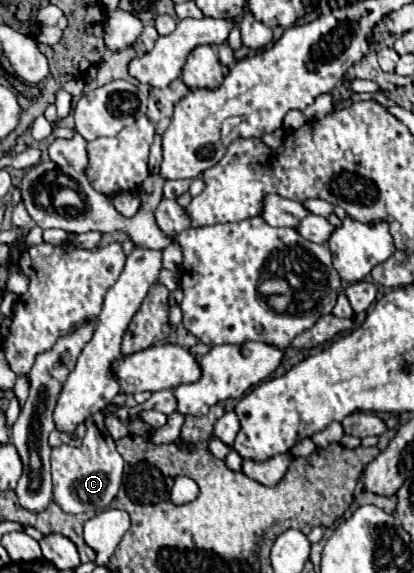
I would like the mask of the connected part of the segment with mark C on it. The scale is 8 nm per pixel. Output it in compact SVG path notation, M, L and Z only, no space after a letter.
M155 391L145 403L135 405L115 405L109 403L103 409L99 409L93 417L85 419L87 433L79 447L73 445L59 445L53 447L51 453L51 473L53 473L53 501L65 511L65 513L95 513L105 509L117 495L121 481L123 481L123 457L115 449L115 441L109 435L105 427L105 415L113 413L113 417L121 419L125 425L129 425L133 419L139 419L143 411L155 409L165 415L171 415L175 411L177 403L171 391Z

